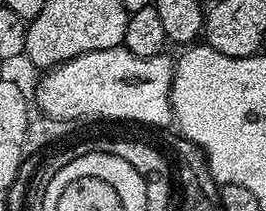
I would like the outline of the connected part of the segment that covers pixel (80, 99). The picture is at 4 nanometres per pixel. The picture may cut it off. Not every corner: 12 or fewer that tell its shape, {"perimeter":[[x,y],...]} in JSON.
{"perimeter":[[126,47],[47,70],[32,99],[60,120],[172,119],[175,60]]}

